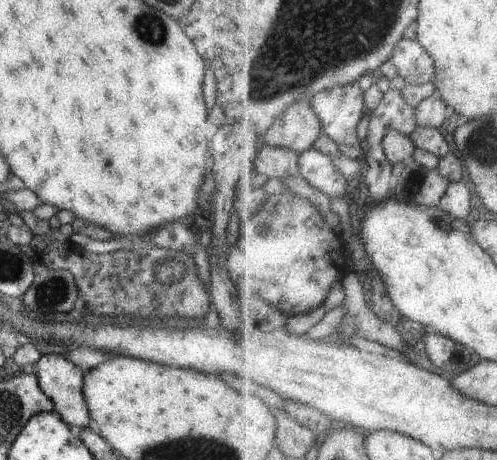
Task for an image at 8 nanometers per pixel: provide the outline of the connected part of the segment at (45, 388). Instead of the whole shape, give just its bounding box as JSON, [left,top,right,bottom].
[34,354,91,431]

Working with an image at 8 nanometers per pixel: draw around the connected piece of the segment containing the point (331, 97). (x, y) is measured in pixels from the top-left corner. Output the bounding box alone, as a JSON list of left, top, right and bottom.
[313,83,367,159]

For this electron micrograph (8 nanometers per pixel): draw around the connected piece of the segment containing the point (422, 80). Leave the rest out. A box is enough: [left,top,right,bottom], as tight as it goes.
[391,38,437,85]

